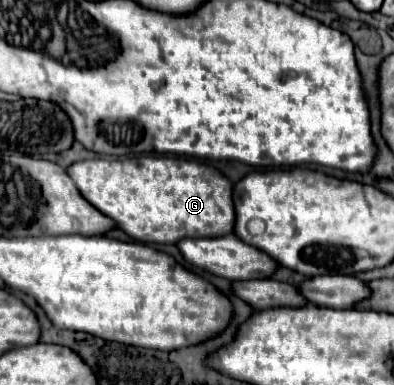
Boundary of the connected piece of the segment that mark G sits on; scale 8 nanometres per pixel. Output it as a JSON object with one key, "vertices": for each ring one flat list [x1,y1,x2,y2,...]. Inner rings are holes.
{"vertices":[[142,155,128,158,96,157,81,160,67,168,67,174,77,184,79,192,101,214,109,216,119,230,145,244,175,244,185,236,223,236,233,232,235,212,231,202,233,184,215,168,197,164,187,158,171,158,171,155]]}

